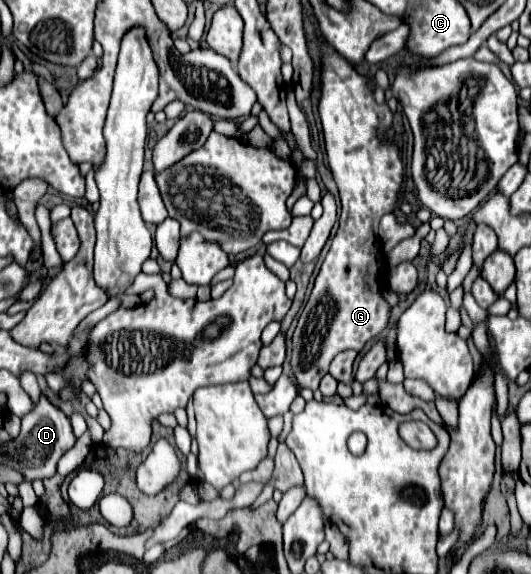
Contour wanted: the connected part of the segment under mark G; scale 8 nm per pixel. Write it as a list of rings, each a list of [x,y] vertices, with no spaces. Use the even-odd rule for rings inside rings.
[[[327,48],[323,54],[323,74],[321,74],[321,102],[319,102],[319,116],[325,134],[325,150],[327,150],[327,164],[333,172],[335,184],[339,188],[341,213],[338,219],[339,228],[331,242],[331,248],[321,264],[321,270],[315,278],[315,288],[301,312],[299,324],[293,332],[291,340],[291,370],[301,388],[317,390],[321,378],[329,372],[329,364],[333,358],[343,350],[363,350],[363,346],[377,338],[389,324],[391,306],[383,298],[383,290],[387,288],[387,262],[381,252],[377,226],[385,214],[397,210],[405,168],[401,162],[399,146],[387,138],[387,130],[393,124],[393,116],[387,104],[377,104],[373,98],[373,90],[367,76],[355,72],[355,68],[339,56],[333,48]],[[371,262],[379,264],[379,274],[369,282],[369,266]]]

